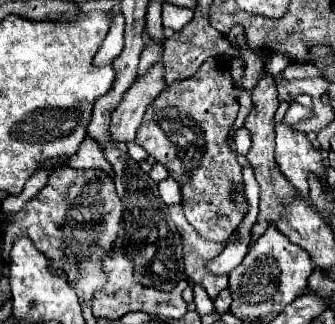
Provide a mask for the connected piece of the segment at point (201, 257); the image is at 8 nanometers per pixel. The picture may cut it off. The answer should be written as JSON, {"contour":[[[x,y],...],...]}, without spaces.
{"contour":[[[181,202],[169,206],[169,214],[171,214],[171,220],[175,222],[181,238],[183,238],[183,262],[185,262],[187,278],[191,278],[193,282],[201,284],[207,290],[209,298],[215,300],[219,296],[219,292],[227,288],[227,276],[215,276],[205,266],[207,266],[209,260],[219,256],[221,248],[217,248],[217,246],[225,248],[231,242],[239,242],[239,234],[233,234],[223,244],[221,242],[211,242],[211,240],[201,238],[197,234],[197,230],[191,228],[191,224],[183,218]]]}

